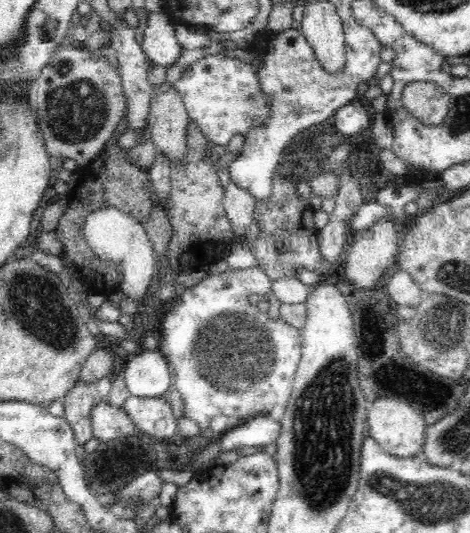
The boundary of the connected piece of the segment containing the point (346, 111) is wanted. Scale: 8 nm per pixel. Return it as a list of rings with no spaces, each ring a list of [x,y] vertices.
[[[362,98],[340,107],[334,113],[334,125],[344,138],[356,137],[371,125],[369,106]]]

